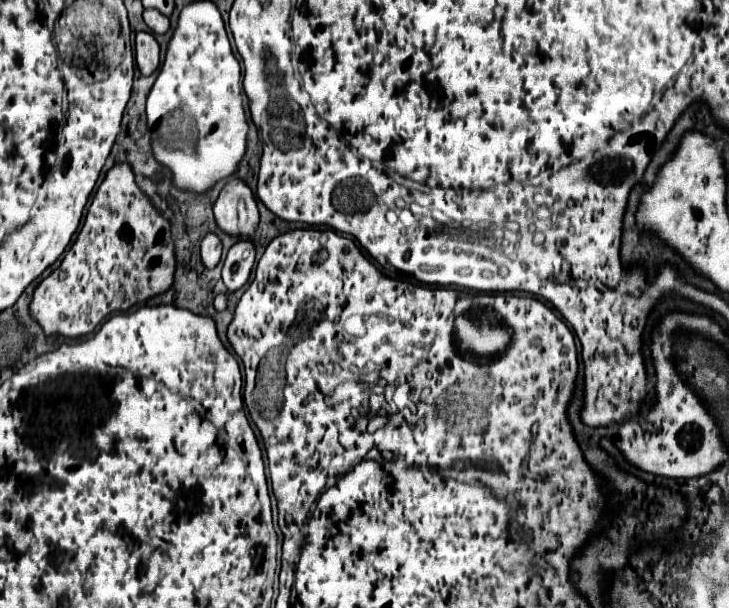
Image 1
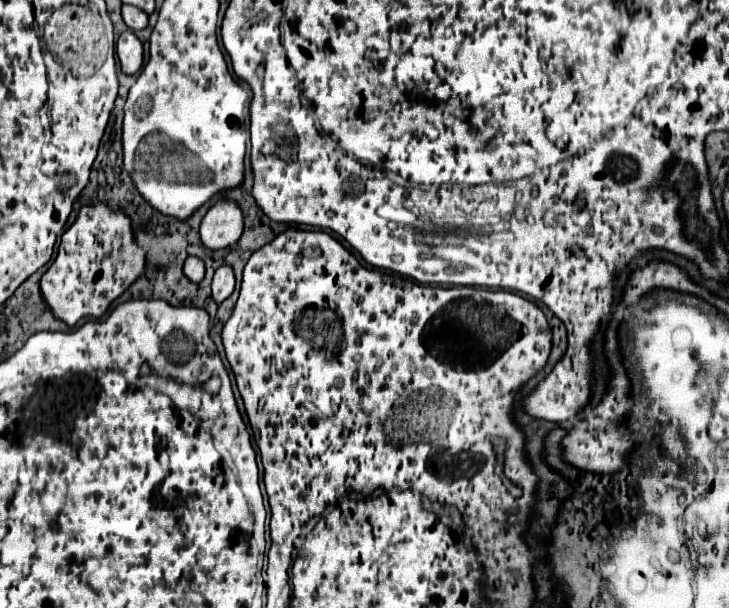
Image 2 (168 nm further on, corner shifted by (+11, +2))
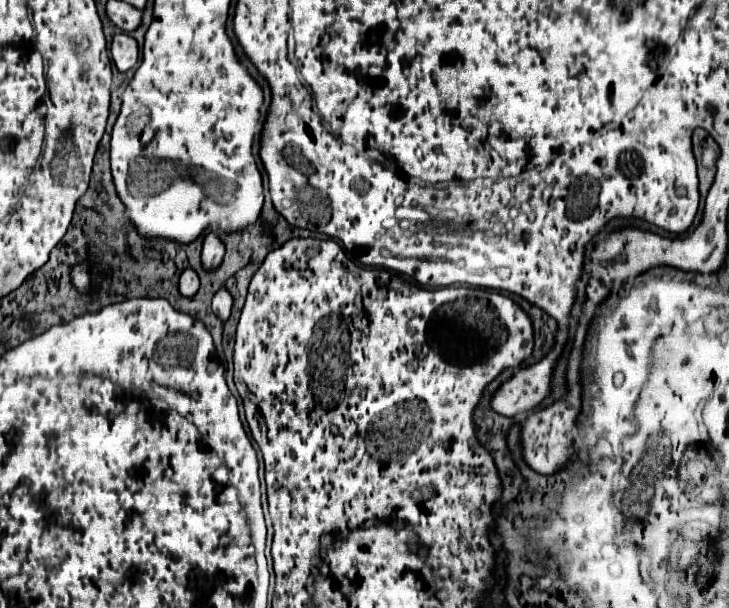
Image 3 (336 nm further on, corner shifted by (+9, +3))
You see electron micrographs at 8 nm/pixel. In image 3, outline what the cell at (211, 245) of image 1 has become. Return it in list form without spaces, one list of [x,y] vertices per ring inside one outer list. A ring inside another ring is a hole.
[[[186,267],[184,273],[180,275],[180,293],[184,297],[192,297],[200,287],[200,279],[198,279],[198,273],[192,269],[192,267]]]

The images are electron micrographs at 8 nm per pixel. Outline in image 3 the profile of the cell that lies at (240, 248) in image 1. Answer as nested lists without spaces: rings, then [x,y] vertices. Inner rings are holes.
[[[222,287],[222,289],[218,289],[218,291],[216,291],[216,295],[214,295],[214,299],[212,299],[212,309],[214,309],[214,313],[216,313],[222,321],[226,321],[226,319],[230,317],[230,309],[232,309],[232,295],[228,293],[228,289],[226,289],[226,287]]]

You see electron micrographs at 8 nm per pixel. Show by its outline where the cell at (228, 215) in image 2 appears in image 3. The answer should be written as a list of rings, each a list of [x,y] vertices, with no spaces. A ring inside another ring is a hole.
[[[208,233],[204,237],[204,247],[202,247],[202,265],[206,269],[216,269],[222,263],[224,251],[226,251],[226,247],[220,241],[220,237],[216,233]]]

